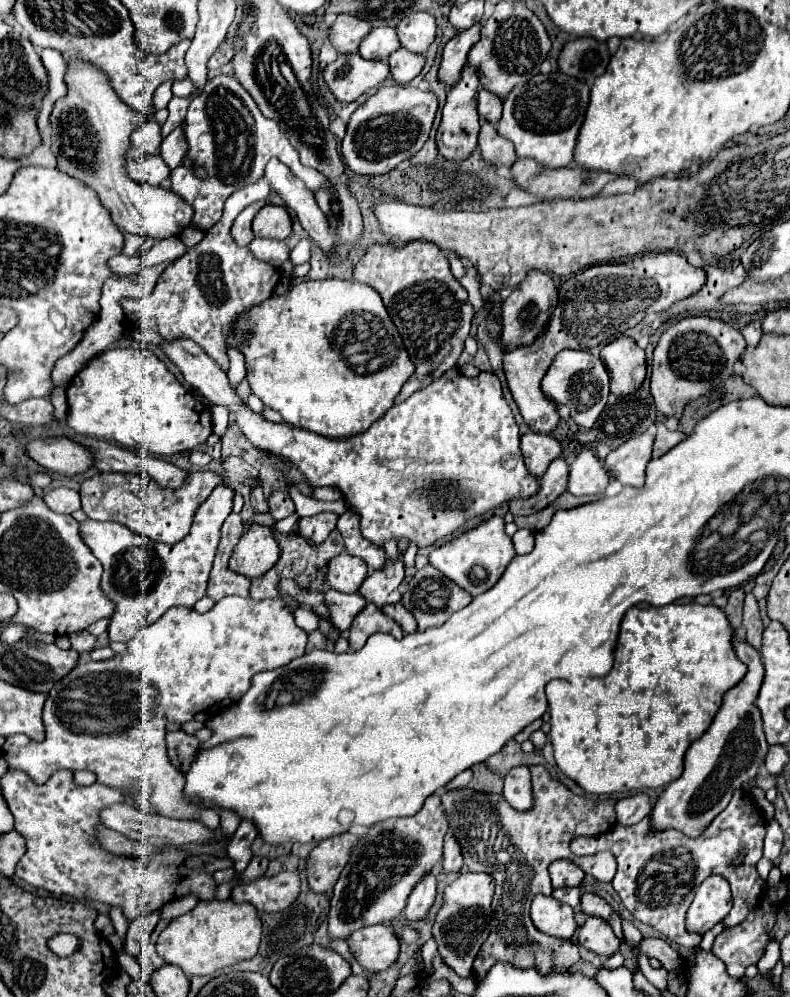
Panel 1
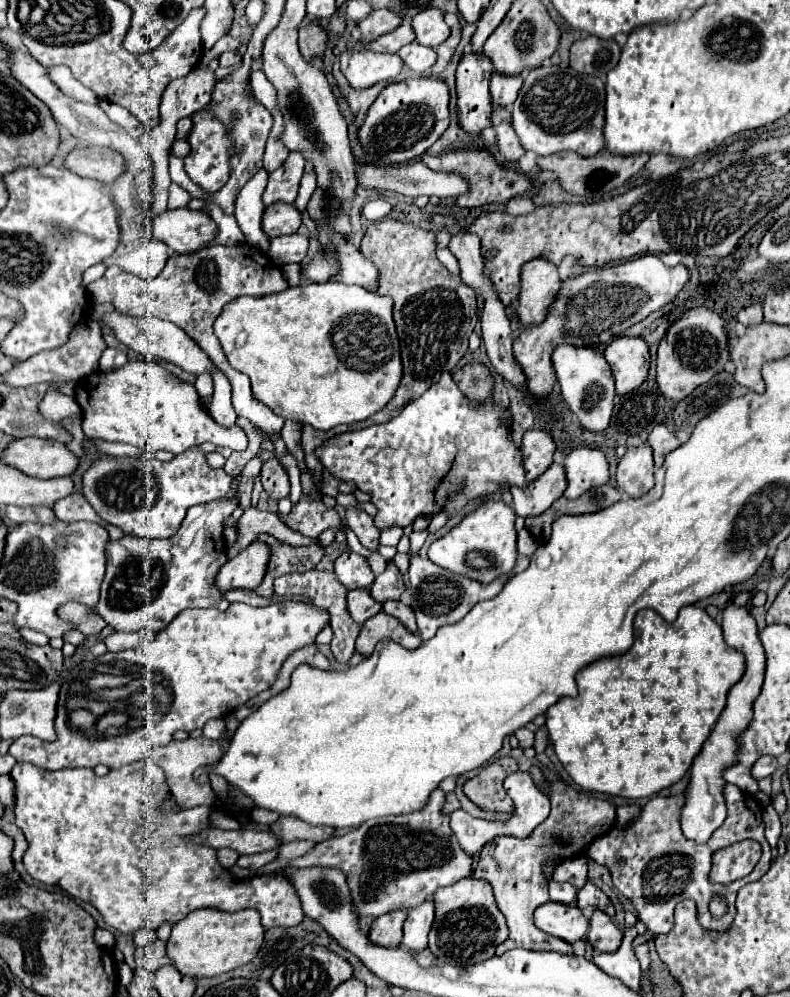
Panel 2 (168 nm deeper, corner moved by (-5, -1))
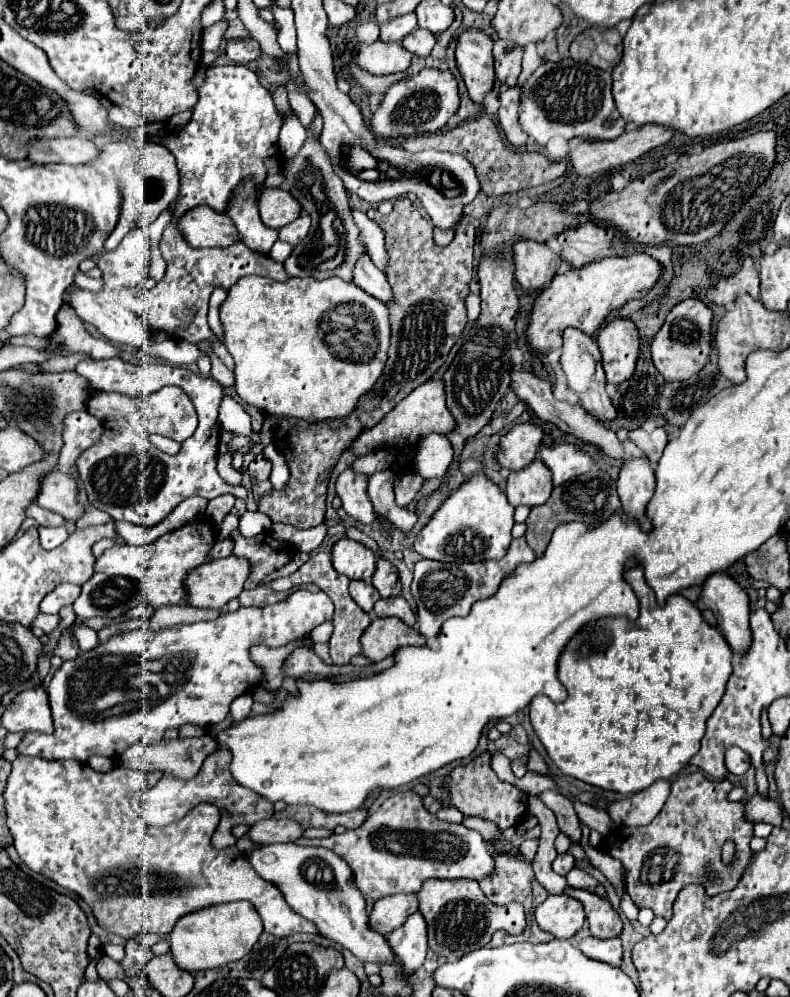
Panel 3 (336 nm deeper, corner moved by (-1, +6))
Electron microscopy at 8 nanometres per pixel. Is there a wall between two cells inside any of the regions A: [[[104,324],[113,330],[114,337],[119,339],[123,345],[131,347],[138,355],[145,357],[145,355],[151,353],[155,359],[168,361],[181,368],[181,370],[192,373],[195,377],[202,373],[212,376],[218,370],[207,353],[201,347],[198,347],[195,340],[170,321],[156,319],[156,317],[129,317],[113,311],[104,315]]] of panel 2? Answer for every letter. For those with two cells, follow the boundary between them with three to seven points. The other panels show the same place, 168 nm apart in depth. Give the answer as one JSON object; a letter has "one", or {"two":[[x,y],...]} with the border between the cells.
{"A":"one"}

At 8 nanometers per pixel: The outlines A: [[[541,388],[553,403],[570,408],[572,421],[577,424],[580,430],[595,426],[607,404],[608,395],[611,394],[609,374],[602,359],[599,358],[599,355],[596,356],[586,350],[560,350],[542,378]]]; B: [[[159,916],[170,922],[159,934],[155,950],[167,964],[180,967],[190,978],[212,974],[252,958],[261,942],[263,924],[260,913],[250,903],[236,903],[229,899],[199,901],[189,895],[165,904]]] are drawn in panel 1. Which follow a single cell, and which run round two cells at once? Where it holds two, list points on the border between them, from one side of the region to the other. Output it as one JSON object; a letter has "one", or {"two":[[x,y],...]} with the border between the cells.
{"A":"one","B":{"two":[[198,900],[192,909],[170,921]]}}

